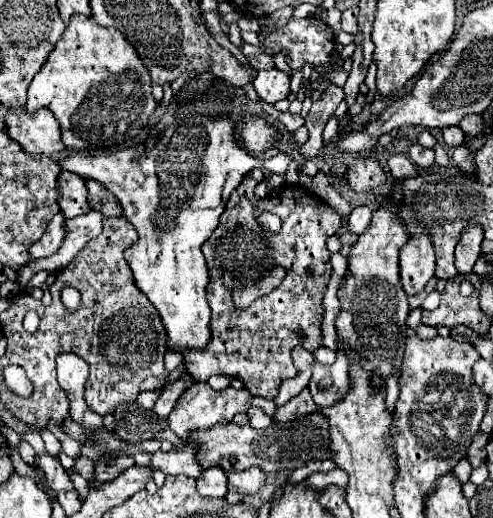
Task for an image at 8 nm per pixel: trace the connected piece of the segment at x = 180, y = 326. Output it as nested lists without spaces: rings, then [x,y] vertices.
[[[211,72],[199,74],[191,78],[181,92],[173,98],[167,112],[161,116],[159,124],[149,130],[151,138],[157,138],[155,146],[145,148],[145,144],[137,144],[133,148],[121,150],[117,154],[101,154],[101,156],[85,156],[85,154],[69,154],[61,160],[61,168],[75,172],[83,178],[99,180],[109,192],[113,192],[123,208],[123,214],[135,224],[139,232],[139,240],[125,250],[125,260],[129,262],[135,278],[135,286],[149,298],[149,302],[157,308],[163,328],[167,332],[167,348],[179,352],[185,358],[187,350],[203,350],[211,340],[211,308],[205,298],[205,288],[209,284],[209,272],[205,266],[205,258],[201,254],[203,242],[213,234],[219,224],[219,216],[225,210],[229,194],[239,186],[243,176],[259,166],[259,160],[243,150],[243,146],[235,138],[235,120],[225,116],[207,116],[201,112],[185,112],[185,108],[197,104],[205,94],[209,94],[215,86],[229,88],[227,82],[217,80]]]

